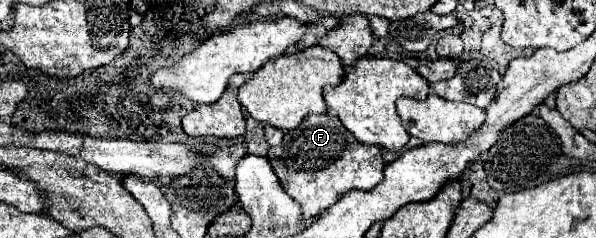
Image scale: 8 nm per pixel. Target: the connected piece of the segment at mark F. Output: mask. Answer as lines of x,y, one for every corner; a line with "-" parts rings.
332,114
308,116
296,130
284,134
280,146
268,150
268,158
284,192
302,206
304,218
320,216
352,188
370,190
382,180
384,170
380,148
358,142

